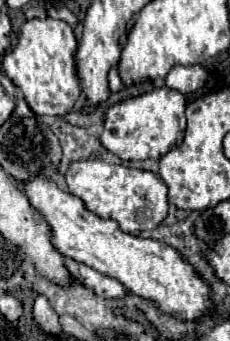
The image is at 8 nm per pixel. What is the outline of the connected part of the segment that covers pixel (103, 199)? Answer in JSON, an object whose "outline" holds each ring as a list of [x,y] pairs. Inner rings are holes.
{"outline":[[[86,159],[80,163],[72,163],[66,173],[66,183],[70,193],[74,197],[80,197],[88,211],[96,213],[102,219],[118,221],[124,233],[156,229],[168,215],[168,187],[152,171],[112,165],[100,159]]]}

